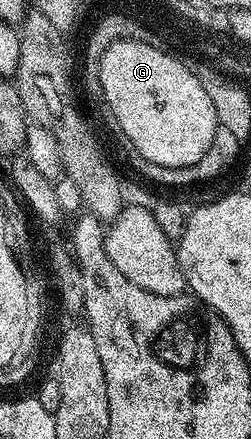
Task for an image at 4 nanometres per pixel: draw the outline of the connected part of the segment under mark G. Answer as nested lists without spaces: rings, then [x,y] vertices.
[[[117,41],[108,46],[103,57],[105,64],[98,70],[101,80],[105,80],[102,101],[109,107],[118,130],[129,139],[128,147],[156,164],[179,165],[197,160],[201,152],[205,152],[209,136],[213,136],[213,108],[209,108],[209,100],[205,100],[205,92],[197,88],[197,80],[193,80],[177,60],[153,52],[153,48],[145,48],[145,44],[120,44]]]

